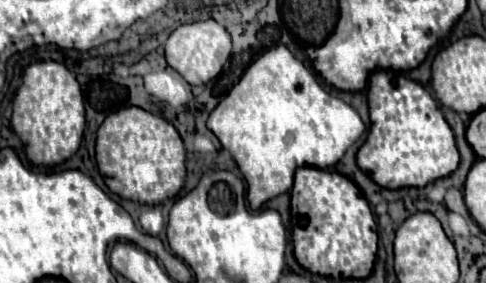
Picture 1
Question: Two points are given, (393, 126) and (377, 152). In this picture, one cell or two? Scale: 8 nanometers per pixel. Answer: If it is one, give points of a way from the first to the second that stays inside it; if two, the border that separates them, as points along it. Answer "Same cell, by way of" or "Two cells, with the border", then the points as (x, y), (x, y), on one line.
Same cell, by way of (384, 152)

